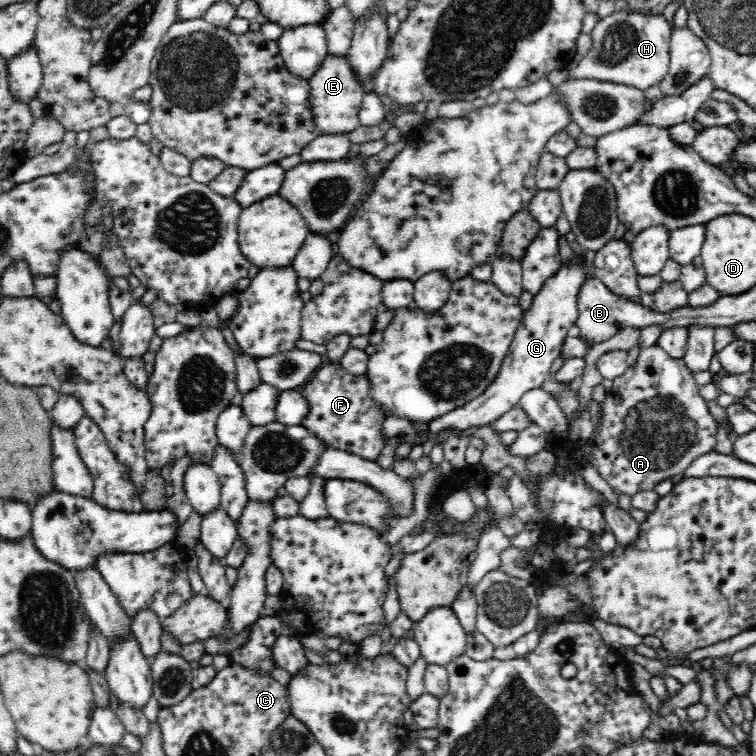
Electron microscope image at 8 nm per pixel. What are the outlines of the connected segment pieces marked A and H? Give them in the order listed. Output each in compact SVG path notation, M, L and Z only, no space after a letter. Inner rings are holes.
M658 345L640 349L634 365L614 378L602 408L603 421L599 433L591 441L597 464L594 467L610 486L631 497L640 491L654 490L663 480L684 473L698 456L713 450L716 446L716 421L707 408L706 400L700 395L700 389L694 371L688 368L683 358L672 358Z
M616 12L595 25L590 33L591 47L582 56L576 68L569 70L568 79L583 78L626 84L639 88L642 92L652 86L659 86L669 70L671 32L663 16L646 16L640 12Z

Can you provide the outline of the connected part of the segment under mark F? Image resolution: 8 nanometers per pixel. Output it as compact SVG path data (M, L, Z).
M328 364L316 371L300 391L309 407L302 425L316 433L329 447L354 453L371 461L375 460L384 447L382 440L384 418L369 396L365 375L352 376L340 364Z

